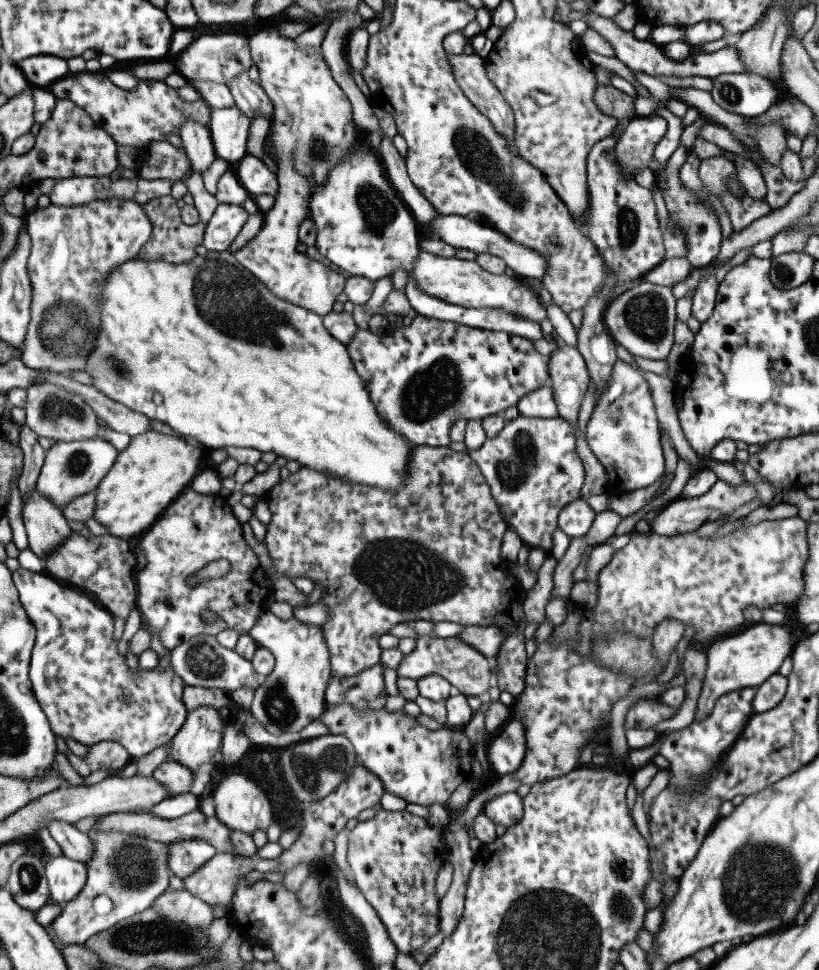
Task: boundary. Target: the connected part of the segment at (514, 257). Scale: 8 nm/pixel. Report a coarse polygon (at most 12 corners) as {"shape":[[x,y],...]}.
{"shape":[[438,214],[420,236],[501,258],[541,279],[547,259],[482,222]]}

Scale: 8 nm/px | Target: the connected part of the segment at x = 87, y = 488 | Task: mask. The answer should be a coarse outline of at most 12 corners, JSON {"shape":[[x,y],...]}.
{"shape":[[97,435],[54,441],[34,489],[62,510],[94,491],[118,450]]}

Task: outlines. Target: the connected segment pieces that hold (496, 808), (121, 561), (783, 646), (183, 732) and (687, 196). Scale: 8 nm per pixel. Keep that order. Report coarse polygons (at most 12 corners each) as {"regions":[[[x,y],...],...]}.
{"regions":[[[515,791],[495,793],[482,814],[505,828],[515,825],[523,804]],[[70,534],[43,571],[124,620],[136,599],[134,545]],[[782,626],[713,638],[695,722],[713,702],[777,673],[794,646]],[[219,709],[187,713],[167,743],[167,760],[195,772],[222,740]],[[689,150],[662,170],[668,216],[685,231],[691,268],[710,265],[722,237],[713,209],[679,182]]]}

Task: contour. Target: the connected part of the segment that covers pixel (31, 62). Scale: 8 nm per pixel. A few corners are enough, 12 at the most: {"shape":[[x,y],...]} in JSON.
{"shape":[[31,56],[16,66],[31,87],[69,75],[66,60]]}

